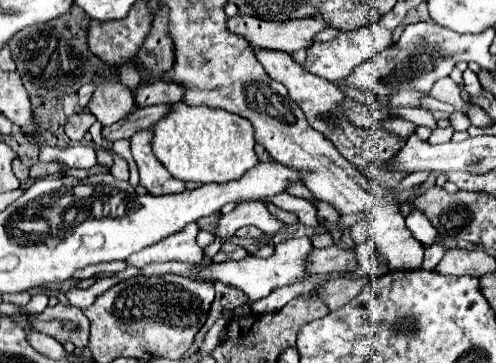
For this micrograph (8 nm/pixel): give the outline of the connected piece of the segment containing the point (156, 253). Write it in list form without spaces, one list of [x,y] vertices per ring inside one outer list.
[[[196,222],[186,224],[184,230],[132,254],[126,260],[126,264],[134,268],[144,268],[146,264],[152,264],[152,262],[172,262],[172,260],[200,264],[205,258],[196,242],[196,236],[198,236],[198,224]]]

